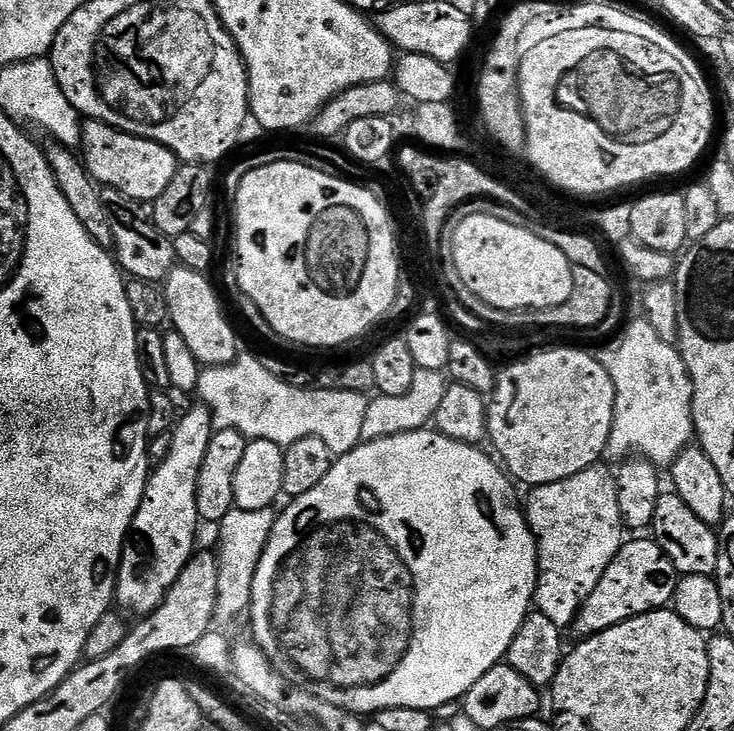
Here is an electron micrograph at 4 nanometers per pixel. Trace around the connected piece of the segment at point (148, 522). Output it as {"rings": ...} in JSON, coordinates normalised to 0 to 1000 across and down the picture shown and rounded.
{"rings":[[[275,550],[256,565],[241,573],[233,592],[232,621],[211,636],[203,650],[202,663],[193,676],[193,687],[188,692],[188,703],[180,715],[180,725],[174,731],[174,740],[169,744],[169,756],[163,765],[163,784],[158,792],[157,825],[165,833],[176,832],[185,845],[203,843],[211,832],[226,818],[232,802],[243,796],[243,785],[259,769],[259,763],[268,754],[267,726],[275,721],[270,703],[270,648],[275,643],[275,629],[281,627],[281,616],[286,611],[286,599],[292,590],[289,564]]]}

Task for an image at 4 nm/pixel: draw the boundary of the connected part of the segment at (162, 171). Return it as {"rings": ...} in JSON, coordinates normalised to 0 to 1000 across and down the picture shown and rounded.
{"rings":[[[116,163],[112,170],[112,218],[132,253],[154,257],[177,271],[198,276],[206,276],[218,269],[221,260],[226,260],[226,254],[232,254],[232,248],[236,246],[243,228],[240,212],[226,200],[176,181],[163,181],[150,171],[139,168],[138,164],[123,163]]]}

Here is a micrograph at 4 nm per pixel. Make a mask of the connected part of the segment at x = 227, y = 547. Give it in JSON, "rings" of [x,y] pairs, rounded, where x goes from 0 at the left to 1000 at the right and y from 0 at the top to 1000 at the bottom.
{"rings":[[[317,694],[305,711],[298,713],[300,750],[297,759],[297,824],[294,825],[293,852],[311,854],[326,837],[337,839],[343,830],[343,808],[346,807],[346,785],[351,780],[351,769],[357,755],[362,752],[362,741],[373,725],[377,702],[371,695],[362,698],[330,698]]]}

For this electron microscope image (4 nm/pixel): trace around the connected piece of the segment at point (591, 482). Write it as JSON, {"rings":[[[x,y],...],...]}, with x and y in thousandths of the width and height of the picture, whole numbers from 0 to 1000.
{"rings":[[[805,635],[777,654],[729,663],[714,689],[715,706],[734,747],[736,788],[728,826],[764,862],[778,858],[787,834],[841,761],[853,731],[842,688],[842,654],[826,635]]]}

